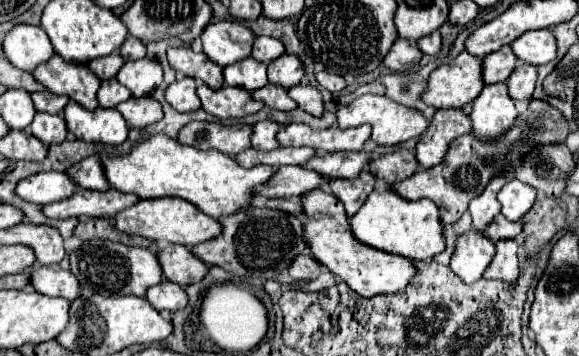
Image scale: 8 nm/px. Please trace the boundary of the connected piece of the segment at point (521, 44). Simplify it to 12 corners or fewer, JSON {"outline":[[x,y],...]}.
{"outline":[[549,30],[525,32],[511,44],[521,62],[541,66],[555,60]]}

